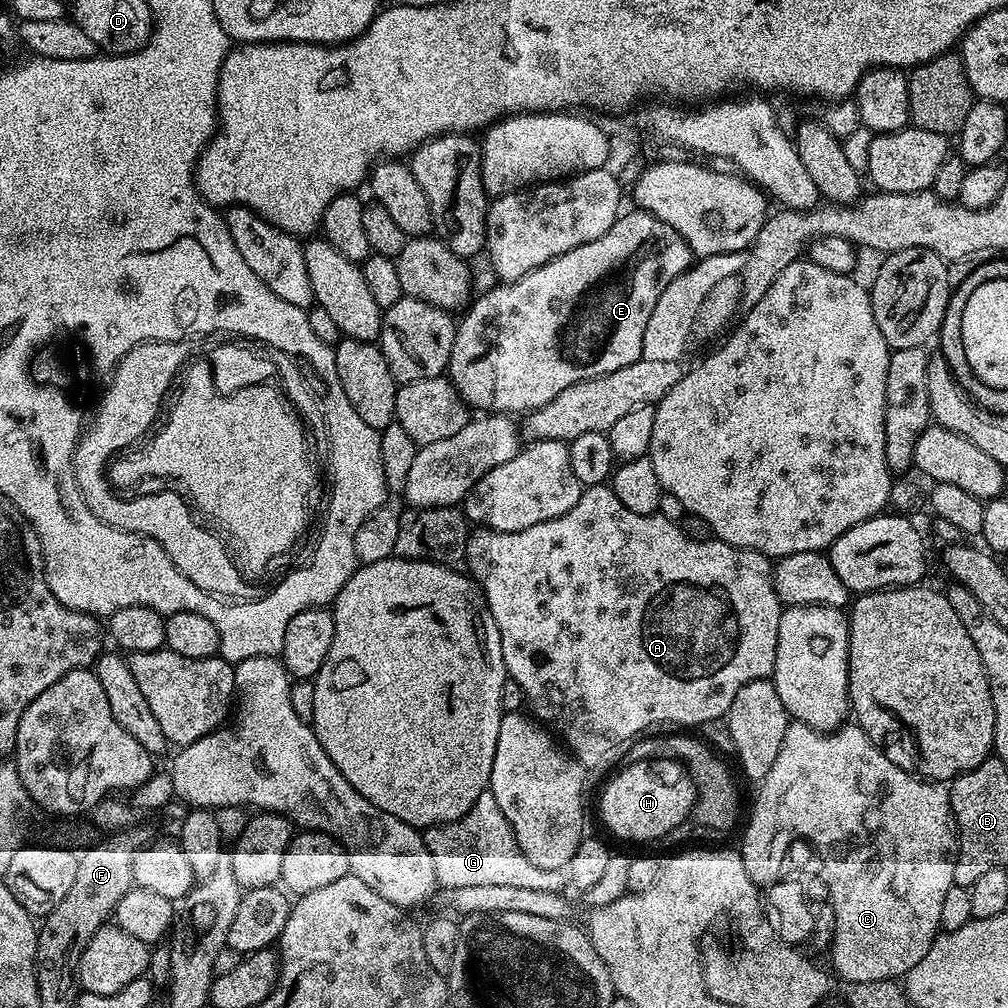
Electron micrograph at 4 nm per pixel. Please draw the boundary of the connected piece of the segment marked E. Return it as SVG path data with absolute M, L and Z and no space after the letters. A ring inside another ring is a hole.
M625 211L614 222L614 226L610 226L610 230L606 230L606 234L602 234L602 238L594 238L594 242L586 242L586 246L578 246L574 250L546 262L540 268L535 268L533 272L527 272L522 278L511 282L497 283L495 285L497 288L490 289L485 296L477 295L471 301L470 307L463 313L464 321L461 319L456 329L454 350L450 354L447 371L452 384L469 409L484 408L480 410L488 414L517 414L516 412L527 414L535 408L541 408L546 402L550 402L550 398L562 394L562 390L566 390L566 386L574 386L583 380L605 376L614 370L622 370L634 361L641 359L642 338L650 314L654 311L655 303L658 302L662 292L666 290L666 286L689 269L694 260L694 253L686 241L665 220L661 220L652 212L635 211Z

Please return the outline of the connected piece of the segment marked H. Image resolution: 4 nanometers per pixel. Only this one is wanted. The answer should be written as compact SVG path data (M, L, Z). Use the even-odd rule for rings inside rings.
M650 760L624 764L621 772L609 782L600 796L600 816L604 824L620 840L660 840L667 832L675 833L693 815L696 787L691 776L678 760Z

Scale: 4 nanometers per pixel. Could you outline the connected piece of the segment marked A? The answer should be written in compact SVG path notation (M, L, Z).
M604 484L585 487L576 505L566 510L566 514L538 526L526 526L526 530L513 532L499 532L487 526L477 529L468 537L466 568L472 579L480 585L490 614L498 626L502 658L506 662L509 677L522 686L527 707L533 708L531 711L535 719L555 730L558 736L560 731L559 739L586 770L598 767L616 747L619 749L647 733L651 724L699 726L711 719L727 717L730 702L734 702L734 694L738 694L746 682L771 677L778 650L778 622L782 605L772 581L773 561L760 552L752 548L734 548L725 540L715 538L706 542L691 540L679 524L672 524L658 514L639 516L634 514L634 510L626 510L626 506L618 502L611 487Z

